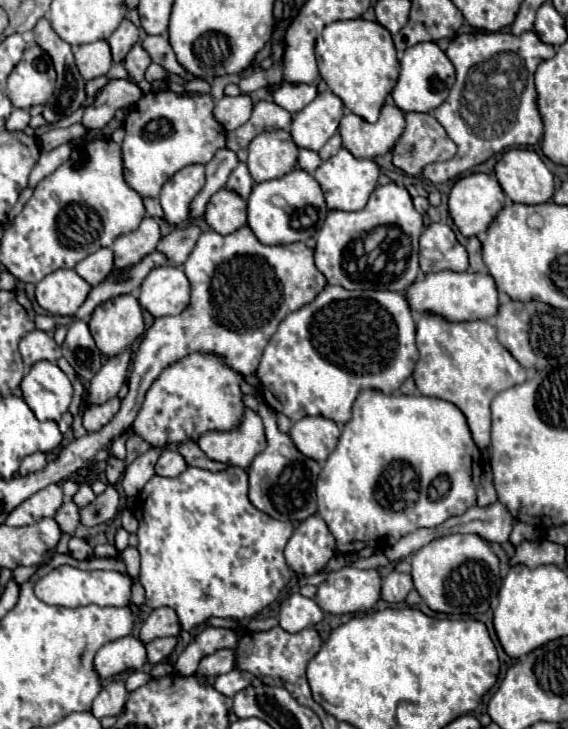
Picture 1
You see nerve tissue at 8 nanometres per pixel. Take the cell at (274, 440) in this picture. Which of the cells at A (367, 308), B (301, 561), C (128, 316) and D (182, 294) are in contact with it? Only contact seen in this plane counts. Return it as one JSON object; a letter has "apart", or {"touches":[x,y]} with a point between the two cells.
{"A":{"touches":[270,407]},"B":{"touches":[305,519]},"C":"apart","D":"apart"}

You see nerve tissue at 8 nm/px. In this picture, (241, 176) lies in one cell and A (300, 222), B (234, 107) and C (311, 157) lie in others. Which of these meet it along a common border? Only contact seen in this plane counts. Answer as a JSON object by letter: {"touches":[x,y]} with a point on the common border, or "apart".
{"A":{"touches":[251,191]},"B":"apart","C":"apart"}

